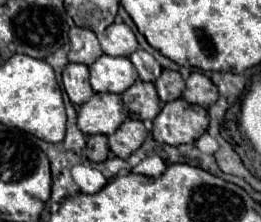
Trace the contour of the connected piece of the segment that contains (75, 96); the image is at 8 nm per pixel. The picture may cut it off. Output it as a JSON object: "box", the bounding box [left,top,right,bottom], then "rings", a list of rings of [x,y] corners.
{"box":[63,64,93,106],"rings":[[[67,64],[63,70],[63,88],[75,106],[87,102],[93,96],[89,68],[85,64]]]}

